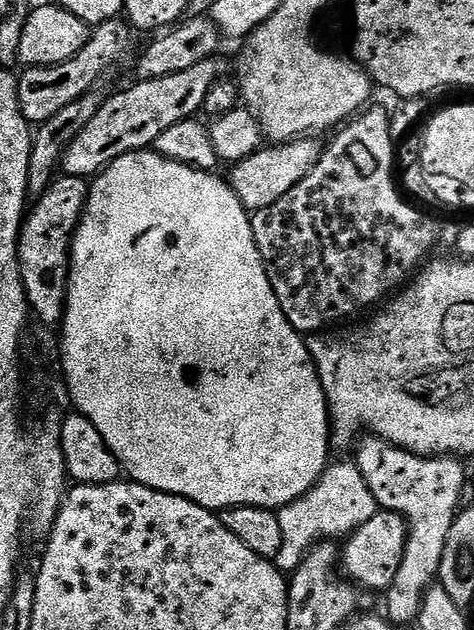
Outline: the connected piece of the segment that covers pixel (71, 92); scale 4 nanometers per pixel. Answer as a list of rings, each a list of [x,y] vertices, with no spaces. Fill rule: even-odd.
[[[121,18],[101,23],[90,32],[90,39],[68,61],[57,63],[51,67],[27,67],[17,76],[18,100],[26,122],[41,125],[48,122],[56,113],[72,105],[72,101],[83,99],[91,94],[94,86],[101,81],[126,54],[130,51],[131,28]],[[123,23],[123,24],[122,24]]]

